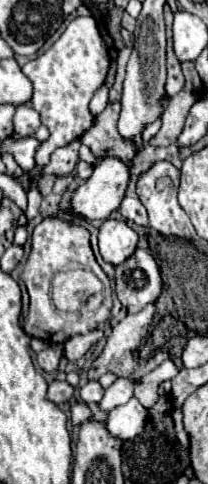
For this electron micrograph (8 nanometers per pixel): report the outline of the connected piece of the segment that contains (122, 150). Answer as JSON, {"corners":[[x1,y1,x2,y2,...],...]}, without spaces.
{"corners":[[119,103,107,105,105,111,97,115,95,125,89,131,85,131,81,143,87,145,93,151,93,155,97,155,99,159,117,157,123,163,129,163,135,157,135,147,129,141,125,141,117,131,120,111]]}

